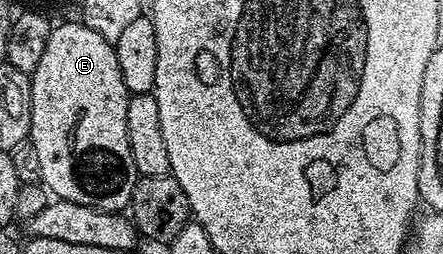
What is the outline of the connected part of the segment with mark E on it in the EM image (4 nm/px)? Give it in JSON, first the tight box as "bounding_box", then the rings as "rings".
{"bounding_box":[28,22,139,211],"rings":[[[62,22],[54,25],[49,32],[47,48],[39,60],[39,68],[35,68],[35,72],[31,76],[31,85],[33,91],[31,92],[31,124],[29,125],[28,141],[32,142],[35,148],[37,173],[45,189],[62,202],[74,202],[100,210],[124,211],[129,205],[139,175],[135,168],[135,160],[131,160],[131,144],[127,144],[127,104],[131,95],[127,84],[123,84],[123,72],[119,72],[116,45],[103,40],[103,36],[99,36],[99,32],[87,28],[84,22]]]}

